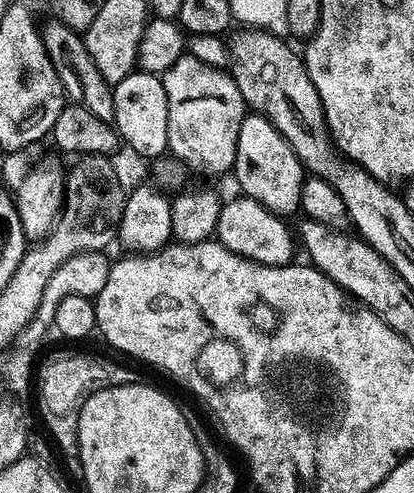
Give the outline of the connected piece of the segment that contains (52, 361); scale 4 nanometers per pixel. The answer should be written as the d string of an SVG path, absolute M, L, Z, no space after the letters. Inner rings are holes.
M52 352L44 361L39 361L38 372L40 377L36 380L36 396L40 399L40 416L44 419L44 424L48 427L48 432L52 435L54 443L60 447L60 452L66 459L75 461L80 454L78 446L78 418L80 411L90 394L94 394L103 388L113 388L123 384L139 384L142 376L139 376L132 368L127 368L124 364L119 364L116 360L111 360L108 356L99 356L96 352Z

